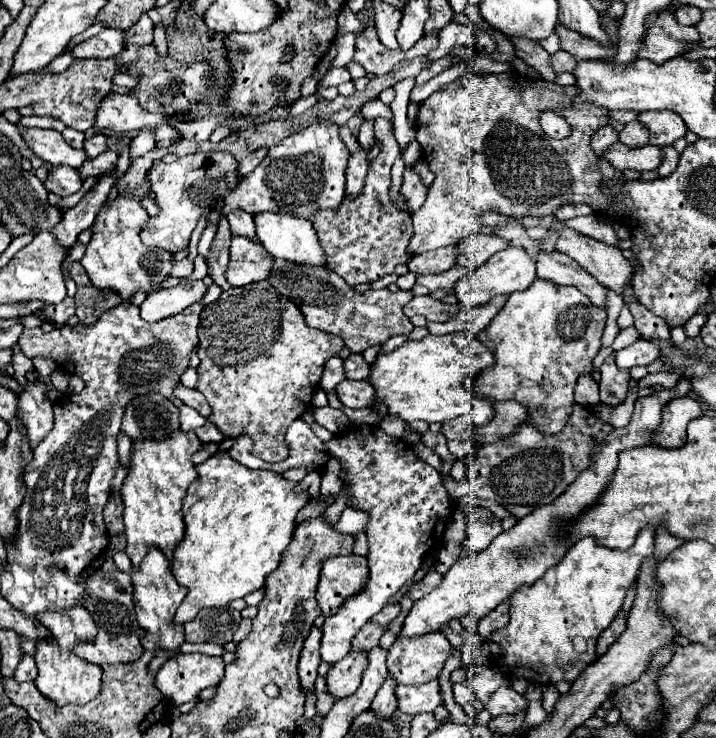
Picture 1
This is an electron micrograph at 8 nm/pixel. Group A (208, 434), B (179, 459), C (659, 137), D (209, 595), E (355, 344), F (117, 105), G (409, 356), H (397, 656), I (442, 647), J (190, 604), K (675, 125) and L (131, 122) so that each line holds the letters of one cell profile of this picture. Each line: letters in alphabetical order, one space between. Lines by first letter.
A
B
C K
D J
E
F L
G
H I

